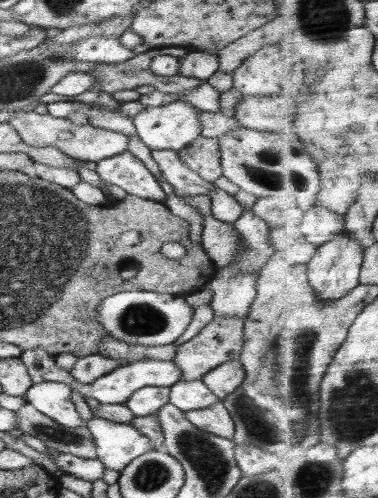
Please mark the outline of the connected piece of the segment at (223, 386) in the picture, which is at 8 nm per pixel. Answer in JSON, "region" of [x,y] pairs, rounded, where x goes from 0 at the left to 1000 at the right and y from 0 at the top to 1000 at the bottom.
{"region":[[[595,725],[561,741],[558,747],[542,749],[532,763],[550,775],[550,781],[590,803],[601,793],[624,785],[646,765],[648,741],[638,725]]]}

